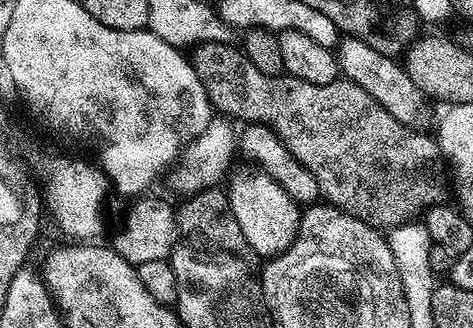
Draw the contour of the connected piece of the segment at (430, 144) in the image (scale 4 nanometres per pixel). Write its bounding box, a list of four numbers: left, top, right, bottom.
[191,41,451,231]

